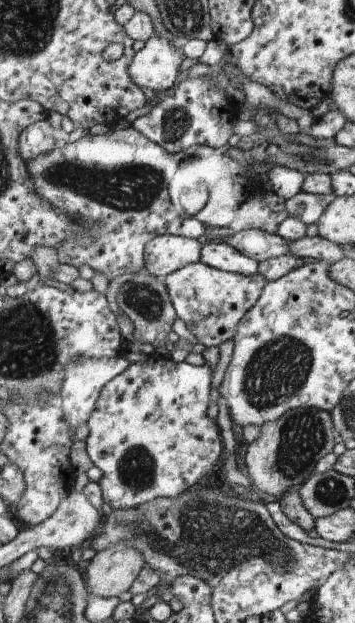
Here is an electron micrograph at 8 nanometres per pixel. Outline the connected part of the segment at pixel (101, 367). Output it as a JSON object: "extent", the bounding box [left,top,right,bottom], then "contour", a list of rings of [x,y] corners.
{"extent":[60,354,130,430],"contour":[[[121,354],[116,358],[78,358],[76,362],[72,362],[72,365],[68,366],[67,378],[64,378],[60,394],[68,422],[72,422],[72,426],[76,426],[76,430],[89,421],[104,386],[124,372],[130,364]]]}

